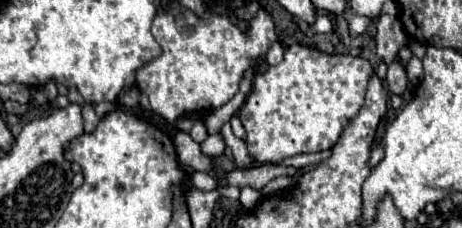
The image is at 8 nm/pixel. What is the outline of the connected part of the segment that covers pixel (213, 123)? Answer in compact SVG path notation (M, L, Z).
M248 69L248 73L244 73L244 81L240 81L240 89L236 93L236 97L232 97L232 101L228 101L228 105L222 105L220 109L216 109L204 123L208 127L208 133L218 133L218 129L230 121L230 117L242 107L246 95L252 89L252 79L254 79L254 69Z

